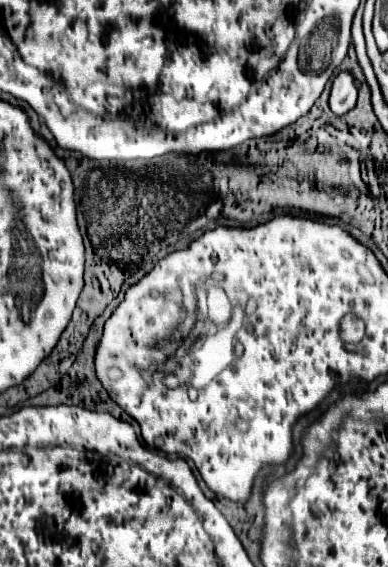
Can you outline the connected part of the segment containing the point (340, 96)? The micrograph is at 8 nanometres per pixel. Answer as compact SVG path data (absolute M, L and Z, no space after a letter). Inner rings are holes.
M341 71L331 87L331 97L329 97L329 107L335 115L345 115L351 111L357 103L357 85L355 77L349 71Z

